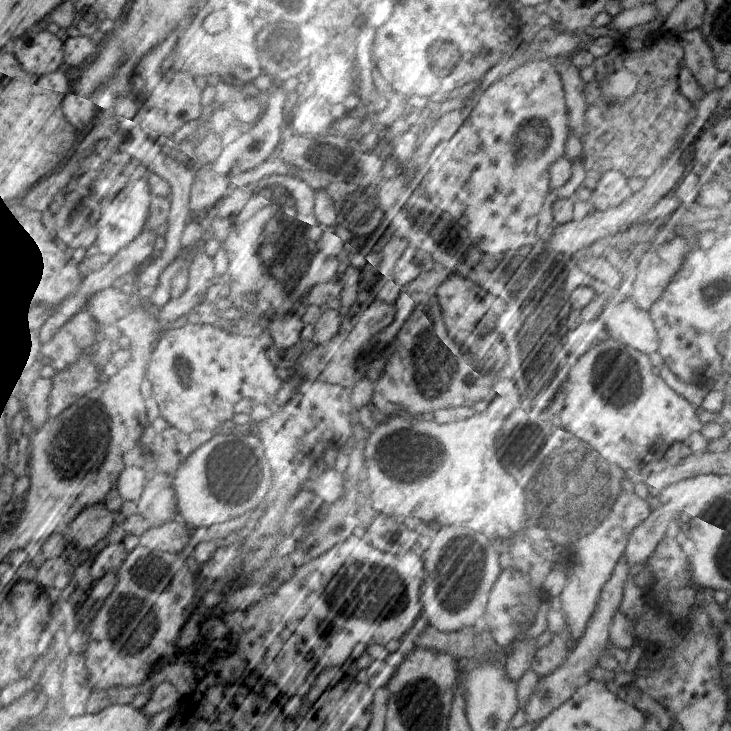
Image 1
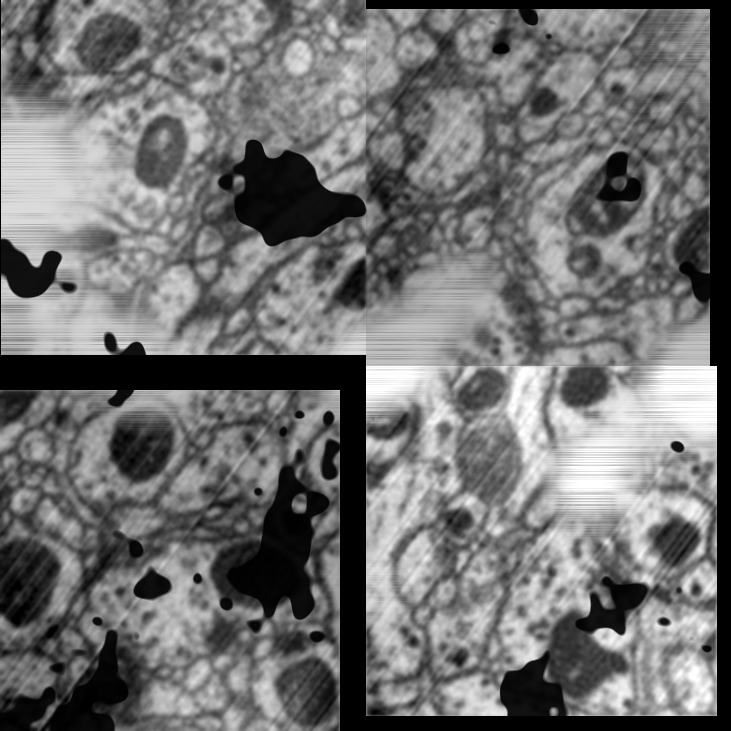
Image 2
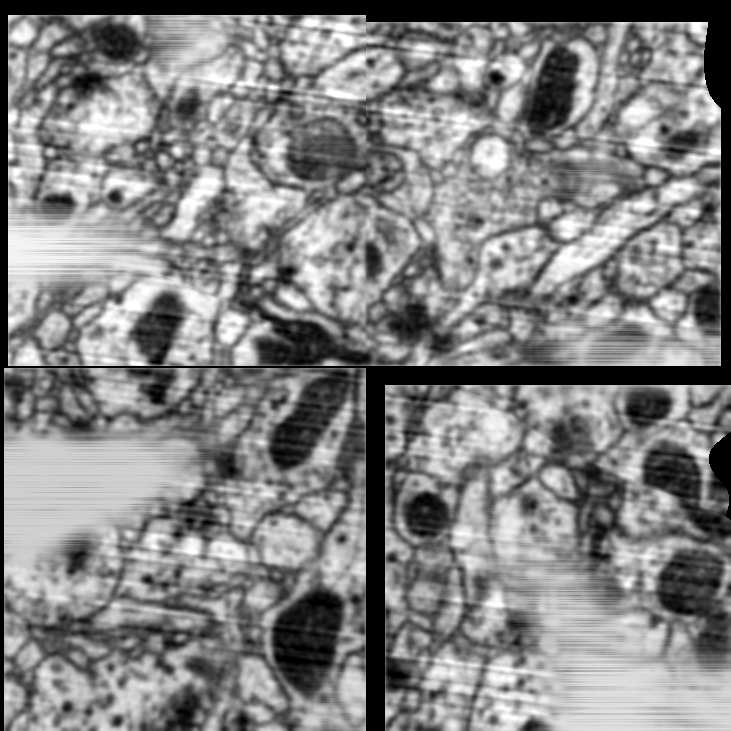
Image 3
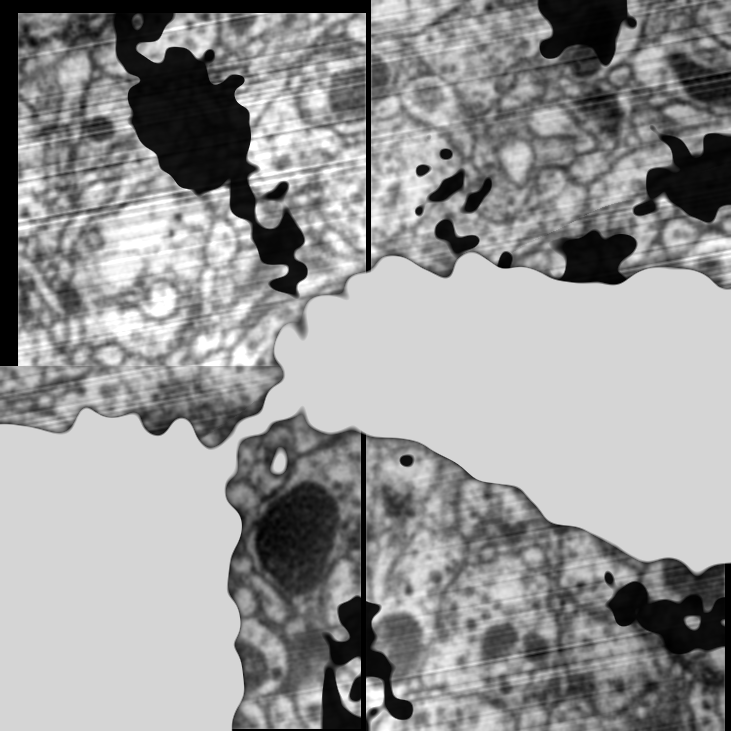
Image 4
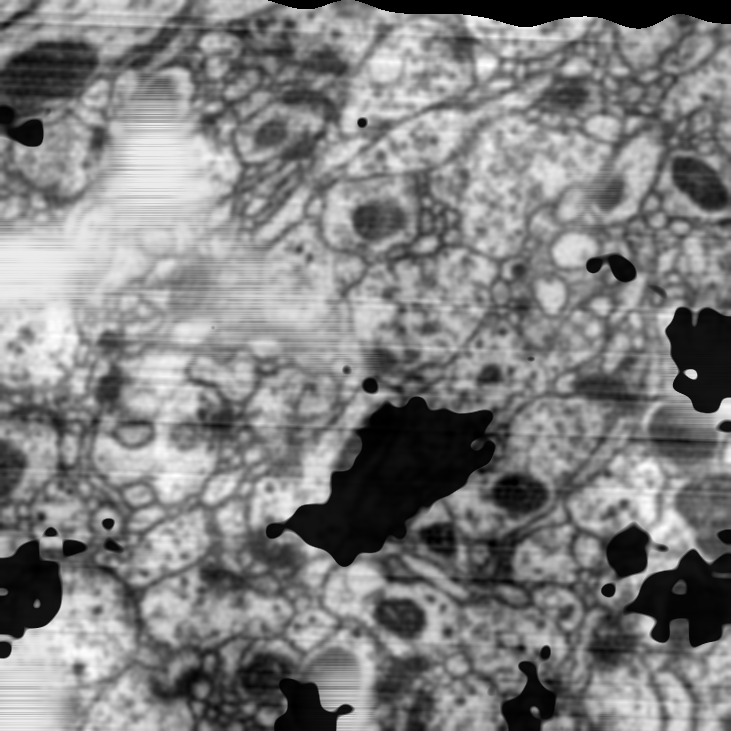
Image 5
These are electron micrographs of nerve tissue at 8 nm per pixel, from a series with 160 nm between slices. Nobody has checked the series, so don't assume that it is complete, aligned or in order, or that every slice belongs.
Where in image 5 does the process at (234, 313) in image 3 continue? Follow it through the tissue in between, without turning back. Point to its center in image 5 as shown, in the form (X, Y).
(237, 380)

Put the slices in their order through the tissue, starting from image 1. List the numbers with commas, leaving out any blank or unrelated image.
1, 2, 3, 4, 5

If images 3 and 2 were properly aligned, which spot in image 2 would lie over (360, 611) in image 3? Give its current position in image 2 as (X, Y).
(424, 493)

